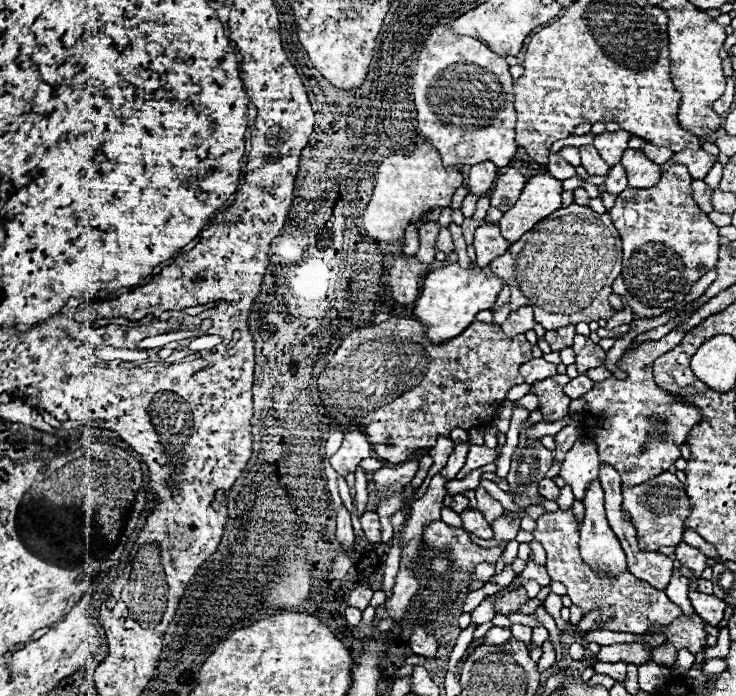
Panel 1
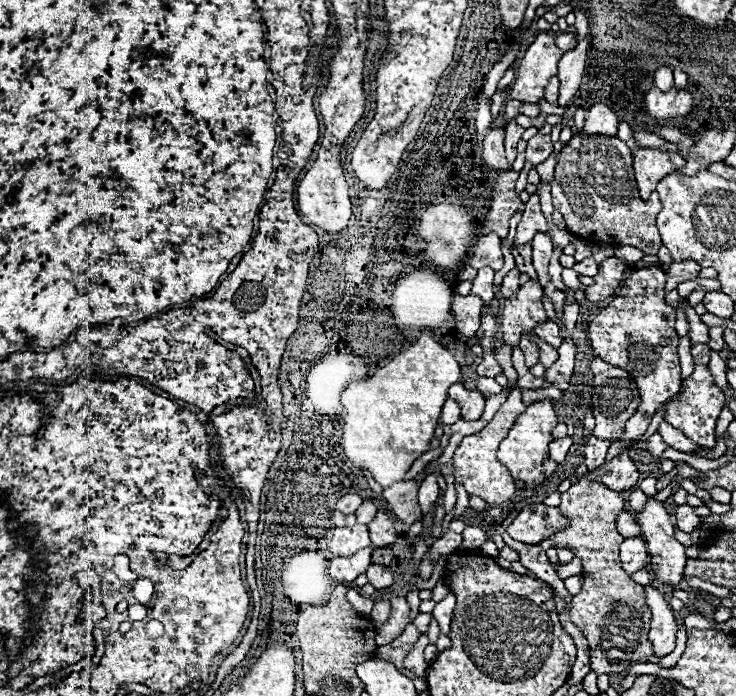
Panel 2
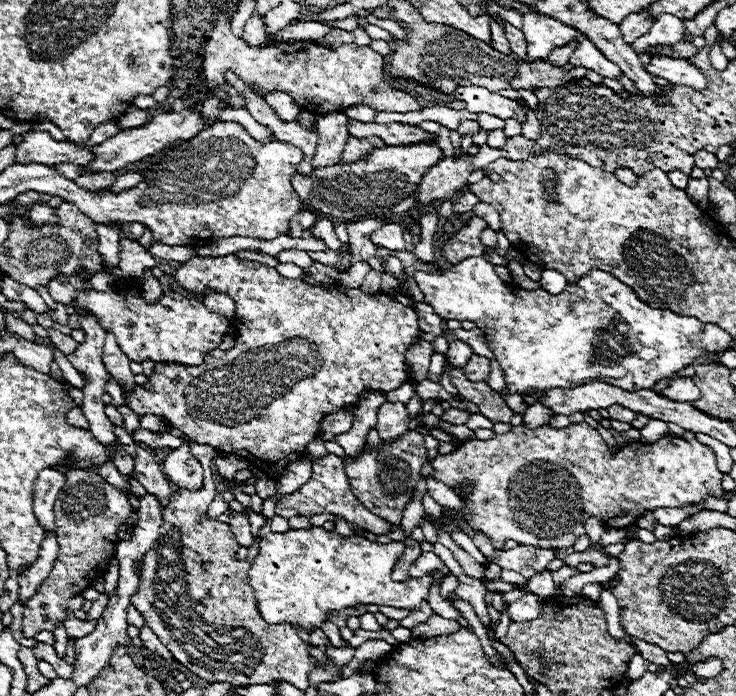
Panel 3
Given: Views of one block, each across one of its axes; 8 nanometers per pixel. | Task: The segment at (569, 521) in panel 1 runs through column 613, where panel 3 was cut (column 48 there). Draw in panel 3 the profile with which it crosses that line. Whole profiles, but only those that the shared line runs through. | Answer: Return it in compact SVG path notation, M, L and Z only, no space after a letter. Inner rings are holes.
M72 470L66 476L66 486L54 504L60 552L46 582L42 582L36 594L24 604L22 634L26 638L34 638L42 630L54 630L54 626L66 616L66 602L72 596L82 594L106 574L108 562L114 556L118 526L130 516L130 512L128 498L116 492L96 470Z

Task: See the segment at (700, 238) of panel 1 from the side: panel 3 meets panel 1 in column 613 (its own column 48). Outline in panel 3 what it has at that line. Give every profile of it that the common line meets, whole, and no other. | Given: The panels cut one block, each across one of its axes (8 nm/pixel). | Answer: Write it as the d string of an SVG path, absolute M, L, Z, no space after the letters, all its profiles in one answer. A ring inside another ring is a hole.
M32 204L32 212L28 216L28 222L44 224L44 222L56 222L54 208L48 208L46 204ZM72 278L68 284L52 280L48 284L48 292L56 302L62 304L68 304L76 296L76 312L88 310L96 314L102 326L106 326L108 332L114 332L120 350L136 362L150 358L154 362L178 362L184 366L200 364L204 360L204 354L218 348L230 328L228 318L208 312L202 302L184 298L178 292L166 292L158 304L148 306L142 298L142 288L136 282L122 284L118 292L84 292L82 286L84 280L78 278Z

